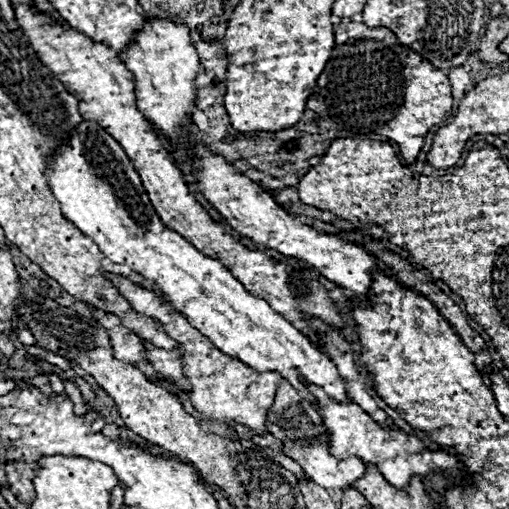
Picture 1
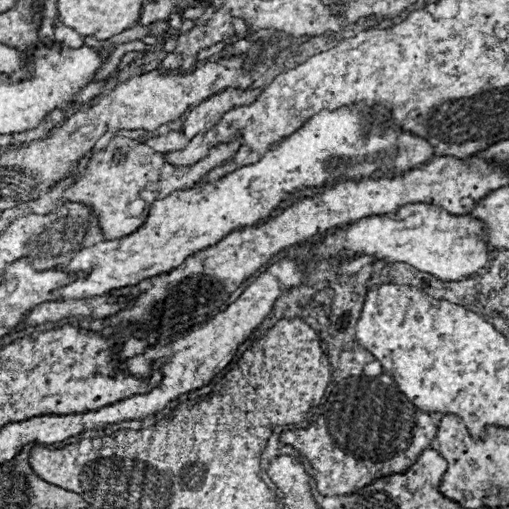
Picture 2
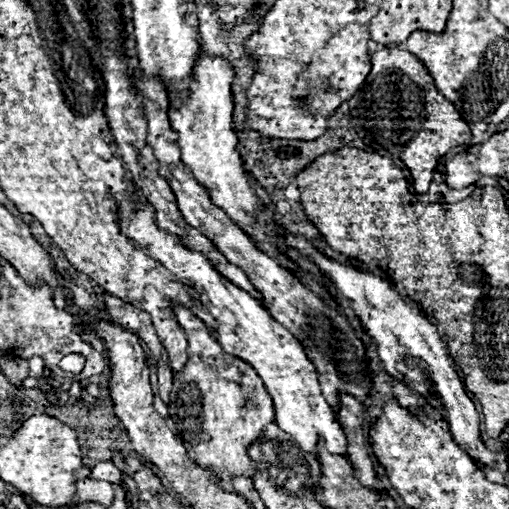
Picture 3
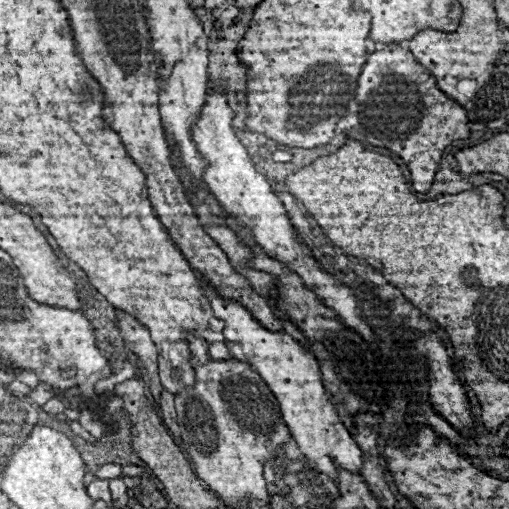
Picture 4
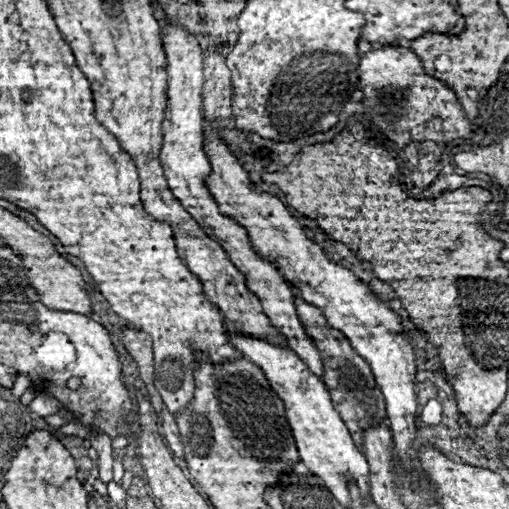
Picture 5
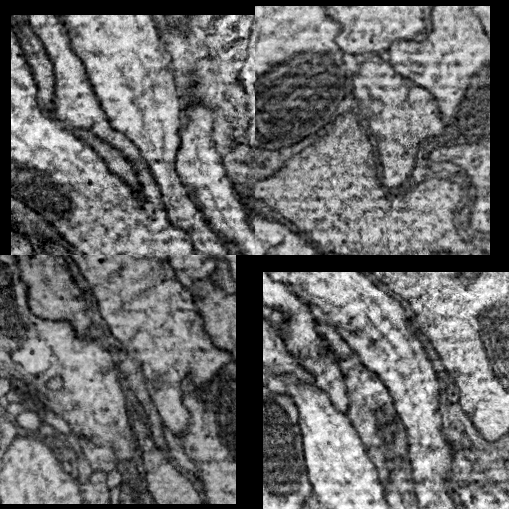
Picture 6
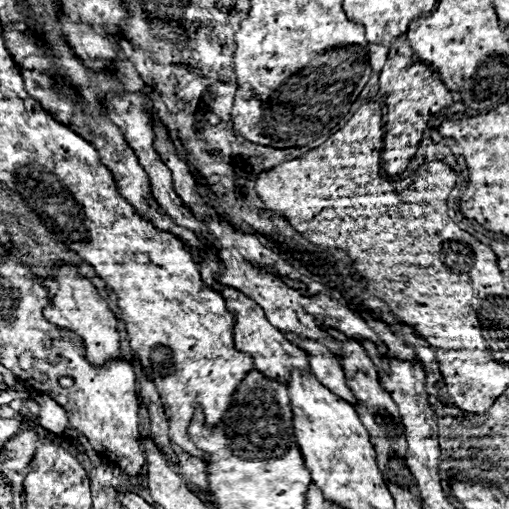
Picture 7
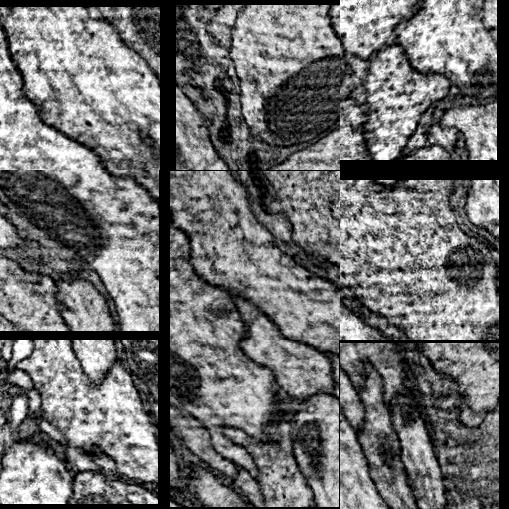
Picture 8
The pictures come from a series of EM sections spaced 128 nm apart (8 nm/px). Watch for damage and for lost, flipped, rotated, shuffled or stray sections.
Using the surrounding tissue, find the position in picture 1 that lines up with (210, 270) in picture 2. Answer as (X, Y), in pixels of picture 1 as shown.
(286, 289)

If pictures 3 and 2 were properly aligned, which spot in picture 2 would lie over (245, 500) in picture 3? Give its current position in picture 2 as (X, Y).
(16, 199)

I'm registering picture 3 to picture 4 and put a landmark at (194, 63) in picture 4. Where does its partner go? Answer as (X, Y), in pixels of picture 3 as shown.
(187, 60)

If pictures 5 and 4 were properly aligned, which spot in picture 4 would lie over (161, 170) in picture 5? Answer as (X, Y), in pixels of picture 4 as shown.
(169, 168)

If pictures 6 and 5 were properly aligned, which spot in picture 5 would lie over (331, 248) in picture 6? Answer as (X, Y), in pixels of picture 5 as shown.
(344, 241)

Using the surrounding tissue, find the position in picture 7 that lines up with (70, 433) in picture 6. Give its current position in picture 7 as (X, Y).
(85, 433)

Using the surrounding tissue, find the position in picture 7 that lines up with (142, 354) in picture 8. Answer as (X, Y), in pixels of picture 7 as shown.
(157, 364)

